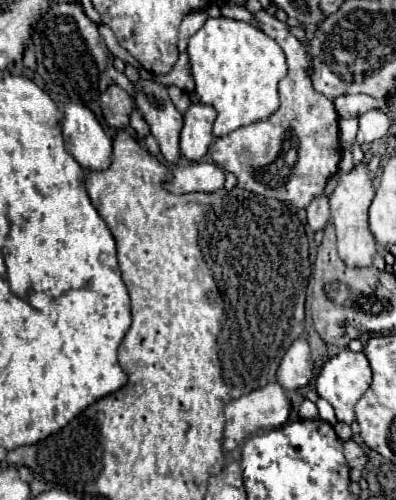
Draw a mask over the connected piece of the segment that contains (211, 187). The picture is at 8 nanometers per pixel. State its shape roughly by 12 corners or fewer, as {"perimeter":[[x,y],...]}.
{"perimeter":[[215,163],[171,165],[171,193],[217,191],[225,173]]}

